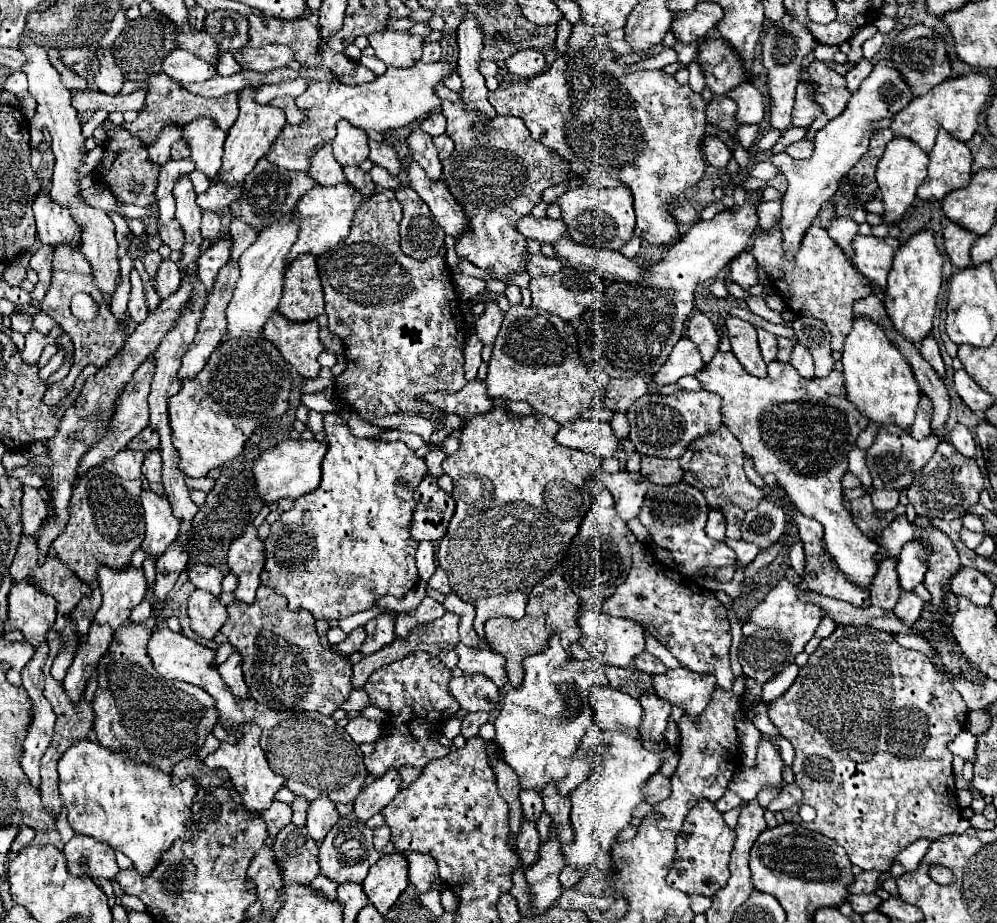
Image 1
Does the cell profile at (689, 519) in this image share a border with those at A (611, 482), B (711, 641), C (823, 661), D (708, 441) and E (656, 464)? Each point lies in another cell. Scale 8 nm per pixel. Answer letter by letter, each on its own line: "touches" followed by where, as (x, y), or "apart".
A: touches (644, 501)
B: touches (684, 574)
C: apart
D: touches (700, 490)
E: touches (666, 484)

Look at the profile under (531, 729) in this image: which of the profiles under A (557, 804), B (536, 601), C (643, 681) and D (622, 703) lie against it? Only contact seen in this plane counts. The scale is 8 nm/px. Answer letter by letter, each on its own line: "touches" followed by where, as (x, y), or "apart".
A: touches (556, 787)
B: touches (533, 654)
C: touches (606, 675)
D: touches (598, 685)

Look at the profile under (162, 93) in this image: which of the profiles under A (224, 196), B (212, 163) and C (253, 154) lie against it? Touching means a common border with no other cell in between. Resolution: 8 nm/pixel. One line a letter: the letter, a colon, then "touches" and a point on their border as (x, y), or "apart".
A: apart
B: touches (208, 118)
C: touches (237, 109)

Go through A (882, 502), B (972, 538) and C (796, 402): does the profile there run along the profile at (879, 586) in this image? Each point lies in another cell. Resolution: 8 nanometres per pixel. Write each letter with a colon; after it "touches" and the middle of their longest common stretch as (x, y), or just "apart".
A: apart
B: apart
C: touches (874, 576)

